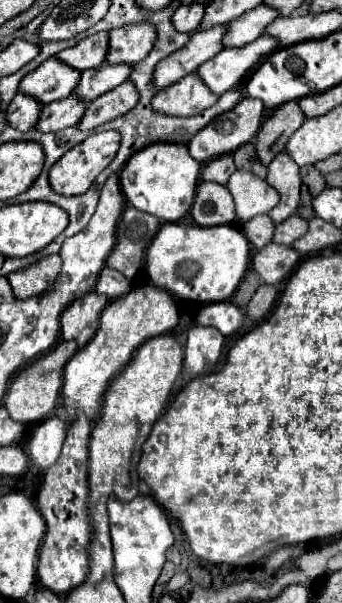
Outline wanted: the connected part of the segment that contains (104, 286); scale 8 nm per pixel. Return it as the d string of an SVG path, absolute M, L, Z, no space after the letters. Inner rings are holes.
M111 268L101 270L97 286L95 286L97 294L107 296L109 300L117 300L125 296L129 290L131 290L131 282L125 276L121 276L117 270L111 270Z

